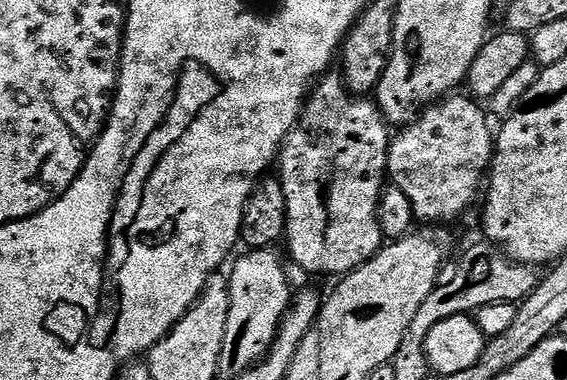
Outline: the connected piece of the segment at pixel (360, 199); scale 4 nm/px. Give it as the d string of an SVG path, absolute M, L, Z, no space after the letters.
M328 73L313 86L300 120L284 140L278 156L278 178L286 193L288 230L286 244L291 262L302 265L309 275L343 277L373 259L385 246L378 225L380 195L386 186L388 170L389 124L371 98L353 95L339 74Z

